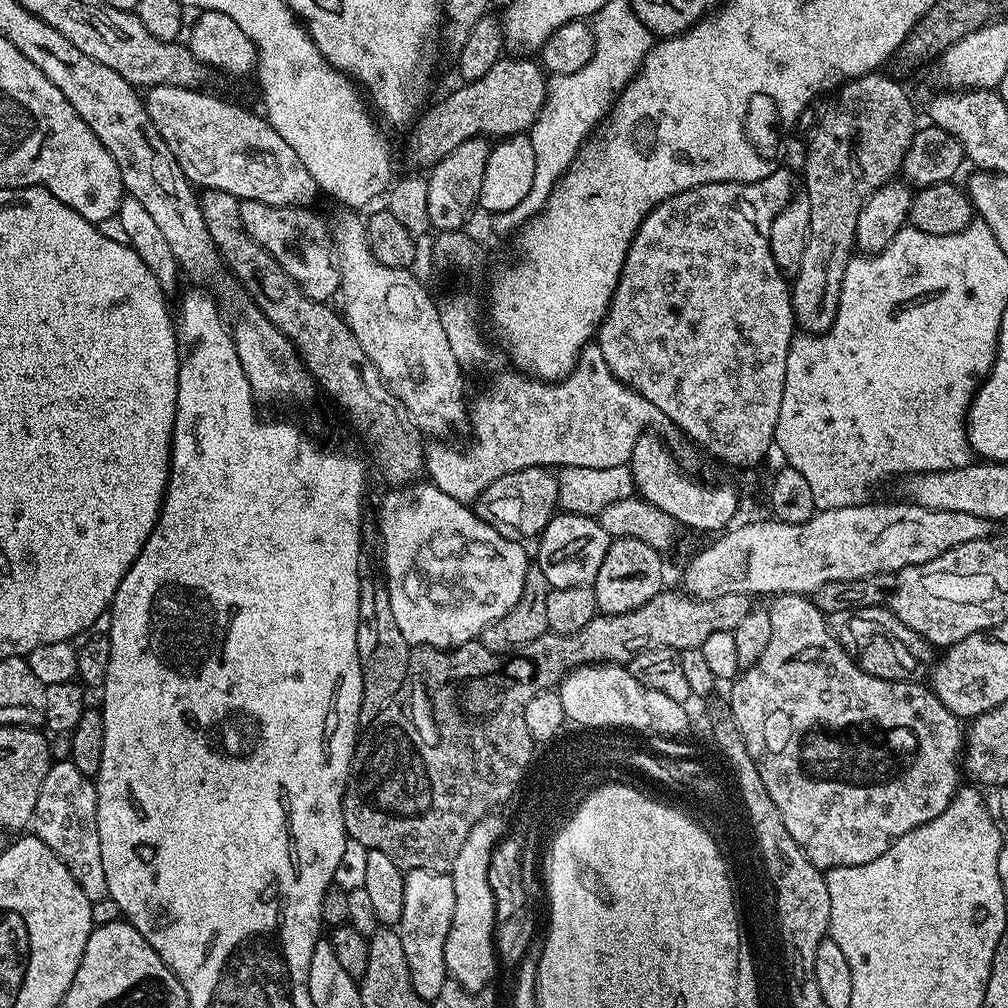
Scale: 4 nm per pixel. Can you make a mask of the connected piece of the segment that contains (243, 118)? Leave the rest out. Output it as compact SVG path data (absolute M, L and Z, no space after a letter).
M177 84L147 89L146 105L154 126L170 146L170 154L182 166L182 174L197 189L226 190L241 202L253 200L279 208L308 206L318 196L318 185L310 178L310 170L302 166L302 158L263 115L255 116L240 104Z

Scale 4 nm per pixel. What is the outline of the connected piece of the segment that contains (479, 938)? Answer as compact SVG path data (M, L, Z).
M498 816L480 819L454 858L450 873L454 882L454 918L451 919L443 953L449 977L464 991L473 994L483 991L498 969L495 950L496 903L490 889L489 868L493 850L505 835L504 825L505 819Z

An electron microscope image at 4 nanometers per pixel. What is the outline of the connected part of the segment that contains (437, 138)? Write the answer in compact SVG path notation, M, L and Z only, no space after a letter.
M502 58L494 62L483 78L461 83L461 88L454 89L437 104L429 103L417 115L407 129L408 145L404 148L409 162L416 167L413 169L431 170L438 162L442 162L442 158L446 158L446 154L450 154L450 150L462 146L462 142L475 136L516 138L519 132L524 134L529 131L543 110L548 86L546 72L535 59L512 59L516 60Z

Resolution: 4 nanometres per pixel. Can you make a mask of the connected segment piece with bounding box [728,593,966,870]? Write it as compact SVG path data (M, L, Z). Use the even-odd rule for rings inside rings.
M786 593L773 595L767 605L770 614L770 642L766 650L762 650L762 658L754 662L754 666L743 669L731 685L732 697L728 704L732 707L730 719L736 723L736 729L742 734L742 742L746 742L746 750L750 750L750 758L754 758L754 766L758 766L758 774L762 774L762 782L766 785L766 791L770 794L774 806L778 806L778 814L782 814L782 823L786 830L790 830L790 838L798 842L798 846L810 858L814 867L827 870L841 868L842 866L862 866L866 862L874 862L888 849L902 834L910 834L918 826L938 818L946 806L956 797L962 787L962 764L961 756L964 751L966 728L961 717L955 716L942 702L932 693L931 687L922 685L920 682L906 680L883 680L866 674L853 662L842 650L831 630L825 613L820 611L815 599L807 595Z

